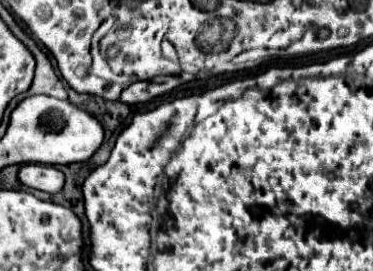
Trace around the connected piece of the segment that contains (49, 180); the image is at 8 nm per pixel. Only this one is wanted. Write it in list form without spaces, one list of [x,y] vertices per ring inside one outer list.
[[[25,164],[19,170],[19,180],[35,190],[43,190],[49,194],[57,194],[63,190],[65,184],[65,174],[57,170],[55,166],[45,166],[45,164]]]

